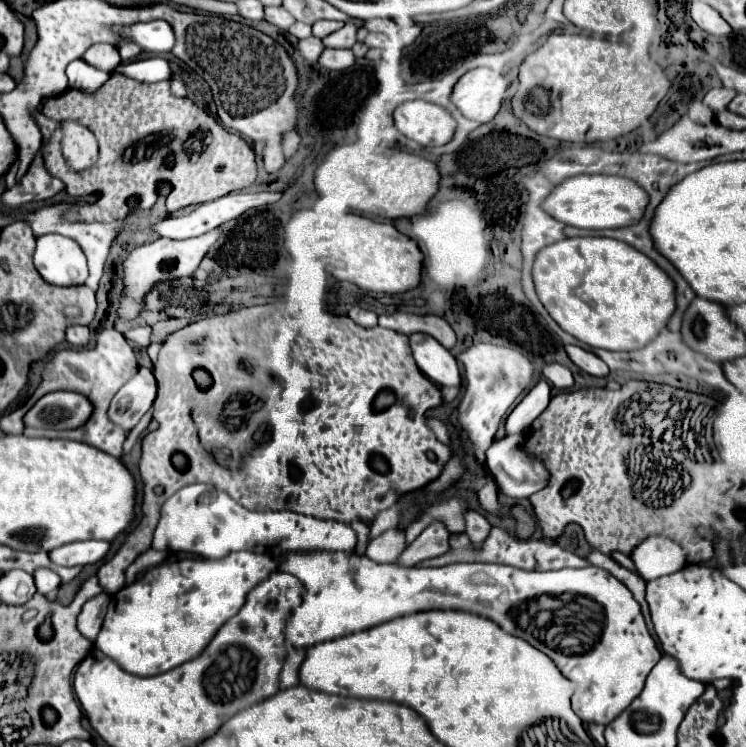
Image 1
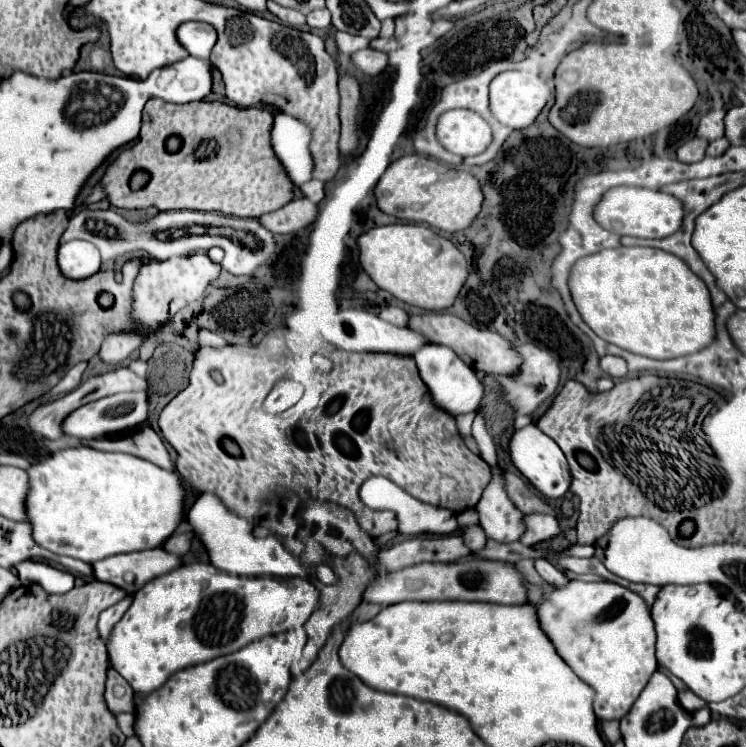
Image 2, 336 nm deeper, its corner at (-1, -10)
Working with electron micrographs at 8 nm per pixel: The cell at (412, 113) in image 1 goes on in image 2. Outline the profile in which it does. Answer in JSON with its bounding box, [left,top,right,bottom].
[438,109,492,155]

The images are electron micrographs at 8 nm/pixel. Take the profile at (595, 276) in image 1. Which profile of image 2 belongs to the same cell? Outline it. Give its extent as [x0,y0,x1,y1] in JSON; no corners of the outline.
[570,247,716,359]

